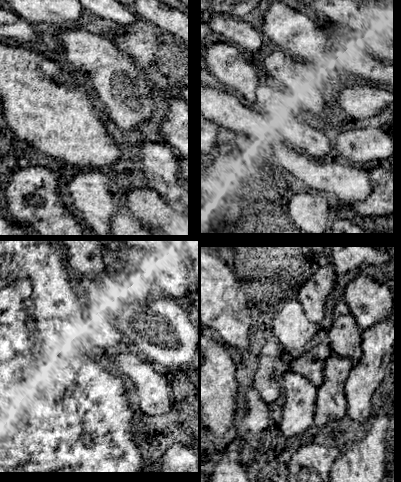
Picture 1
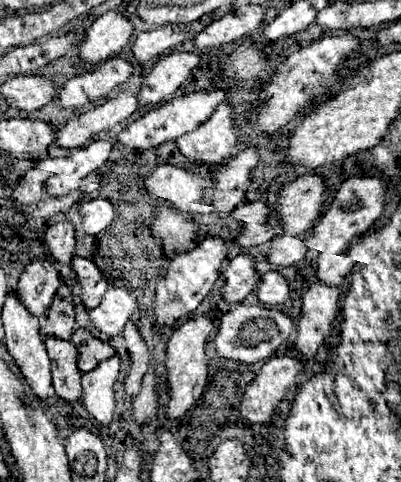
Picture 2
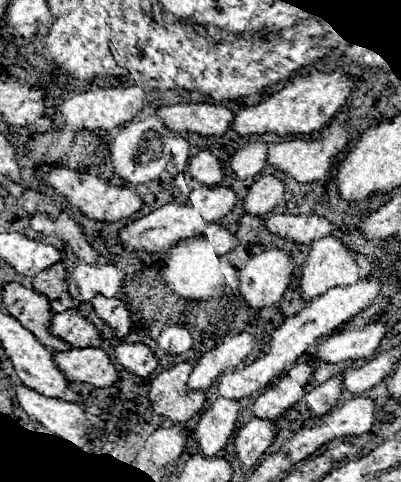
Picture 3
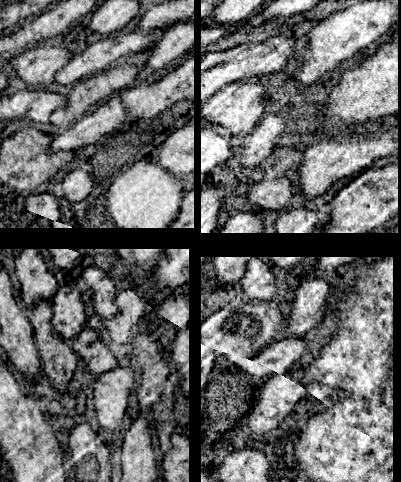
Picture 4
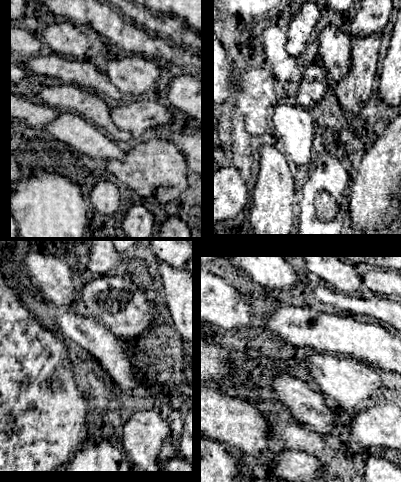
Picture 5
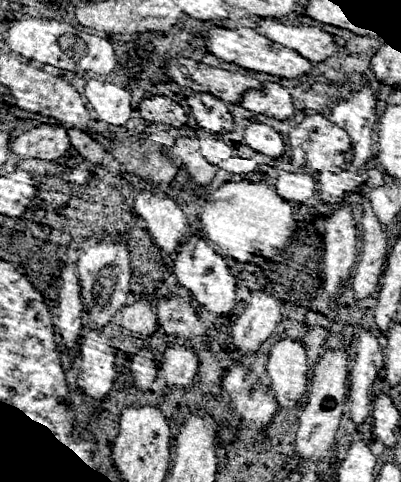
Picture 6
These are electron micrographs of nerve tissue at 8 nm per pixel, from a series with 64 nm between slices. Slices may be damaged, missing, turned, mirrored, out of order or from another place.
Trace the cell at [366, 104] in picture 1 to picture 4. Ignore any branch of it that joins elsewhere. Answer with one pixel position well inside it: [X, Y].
[38, 66]

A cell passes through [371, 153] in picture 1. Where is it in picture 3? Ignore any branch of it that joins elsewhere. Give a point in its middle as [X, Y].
[211, 431]

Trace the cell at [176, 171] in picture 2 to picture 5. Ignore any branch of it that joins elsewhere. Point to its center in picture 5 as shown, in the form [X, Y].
[388, 426]

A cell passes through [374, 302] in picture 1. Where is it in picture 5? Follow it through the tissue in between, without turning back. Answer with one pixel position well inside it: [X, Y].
[374, 10]

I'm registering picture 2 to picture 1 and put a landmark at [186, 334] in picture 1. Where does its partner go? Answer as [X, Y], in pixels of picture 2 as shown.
[217, 340]

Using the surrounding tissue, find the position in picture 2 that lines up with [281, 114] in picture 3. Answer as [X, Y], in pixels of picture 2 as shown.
[344, 226]

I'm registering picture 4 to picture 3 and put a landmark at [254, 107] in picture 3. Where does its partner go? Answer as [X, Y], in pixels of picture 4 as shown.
[333, 267]

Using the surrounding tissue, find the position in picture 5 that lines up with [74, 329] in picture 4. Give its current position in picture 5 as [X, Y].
[336, 75]

